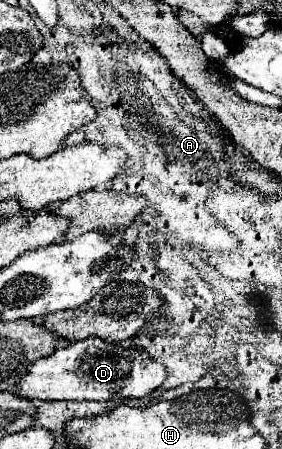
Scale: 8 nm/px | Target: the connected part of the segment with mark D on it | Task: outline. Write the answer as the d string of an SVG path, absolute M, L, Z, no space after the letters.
M80 340L58 348L54 354L36 360L16 384L16 396L26 400L110 400L118 396L148 396L166 376L166 368L152 362L136 348L102 344L102 340Z

